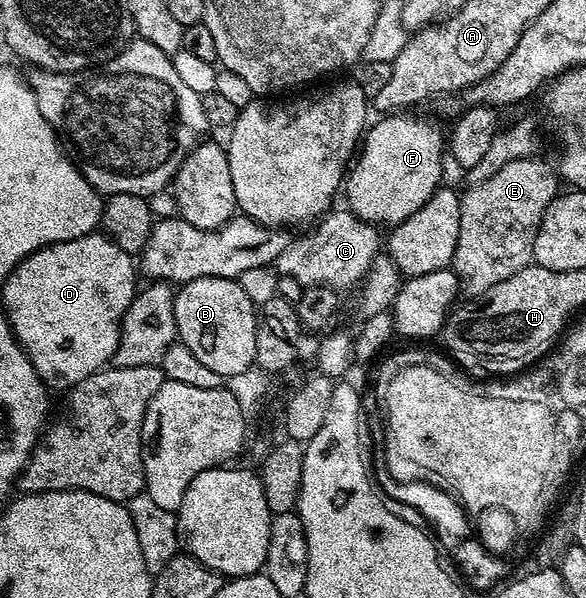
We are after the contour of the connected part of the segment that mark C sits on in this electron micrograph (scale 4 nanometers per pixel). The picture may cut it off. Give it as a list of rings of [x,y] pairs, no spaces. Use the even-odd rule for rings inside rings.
[[[335,209],[317,223],[311,234],[291,241],[276,259],[276,269],[283,279],[299,282],[299,287],[332,286],[345,291],[345,286],[357,287],[370,272],[370,266],[380,254],[380,238],[371,223],[357,218],[349,209]]]

